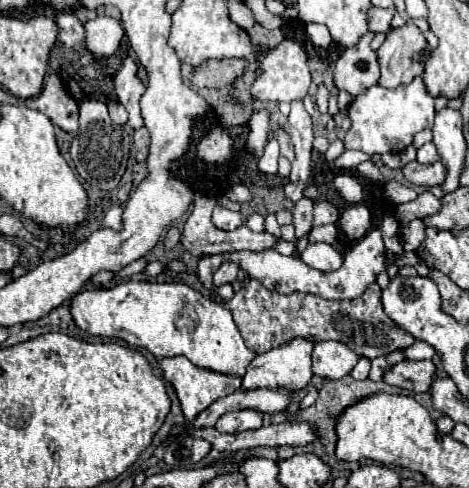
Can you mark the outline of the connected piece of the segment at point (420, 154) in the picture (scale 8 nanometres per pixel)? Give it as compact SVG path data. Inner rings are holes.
M425 143L423 147L417 149L417 161L419 161L419 163L431 165L431 163L435 163L437 159L439 159L439 155L437 155L437 149L435 149L433 143Z

